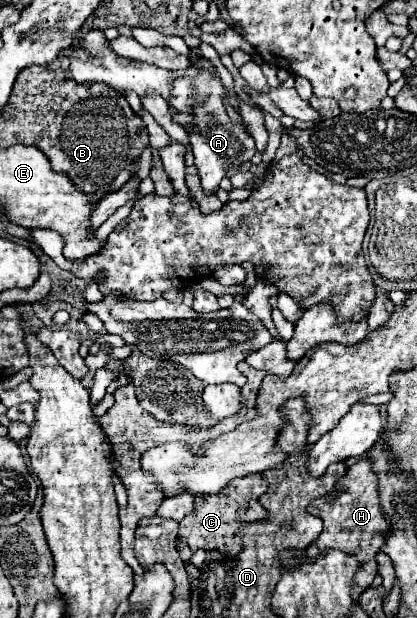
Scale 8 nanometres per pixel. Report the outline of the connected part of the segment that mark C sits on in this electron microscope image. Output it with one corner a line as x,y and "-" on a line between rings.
248,474
244,478
234,478
222,492
218,494
196,494
194,510
180,520
178,524
178,554
184,562
190,560
192,552
198,548
204,550
220,550
224,556
236,558
240,552
240,542
236,530
240,522
254,522
266,518
266,510
258,504
258,496
266,492
266,482
260,474

